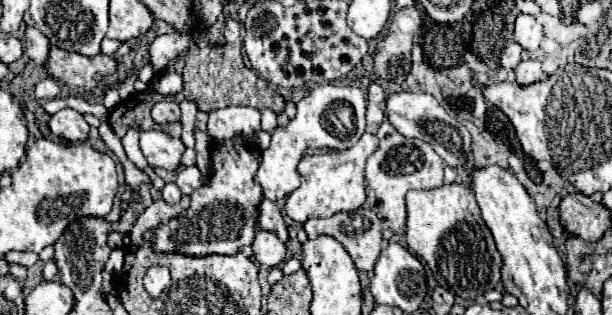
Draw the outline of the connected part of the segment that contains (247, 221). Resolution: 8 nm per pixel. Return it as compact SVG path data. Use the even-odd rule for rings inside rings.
M229 138L223 142L213 142L209 148L209 158L211 158L211 172L209 172L205 184L191 194L189 208L181 216L153 228L153 246L151 248L155 254L177 252L183 256L197 256L197 258L211 256L211 254L235 256L237 252L241 252L243 246L253 244L253 238L259 230L257 228L259 204L263 202L263 190L255 182L255 174L261 164L261 150L255 144L251 146L243 138Z

